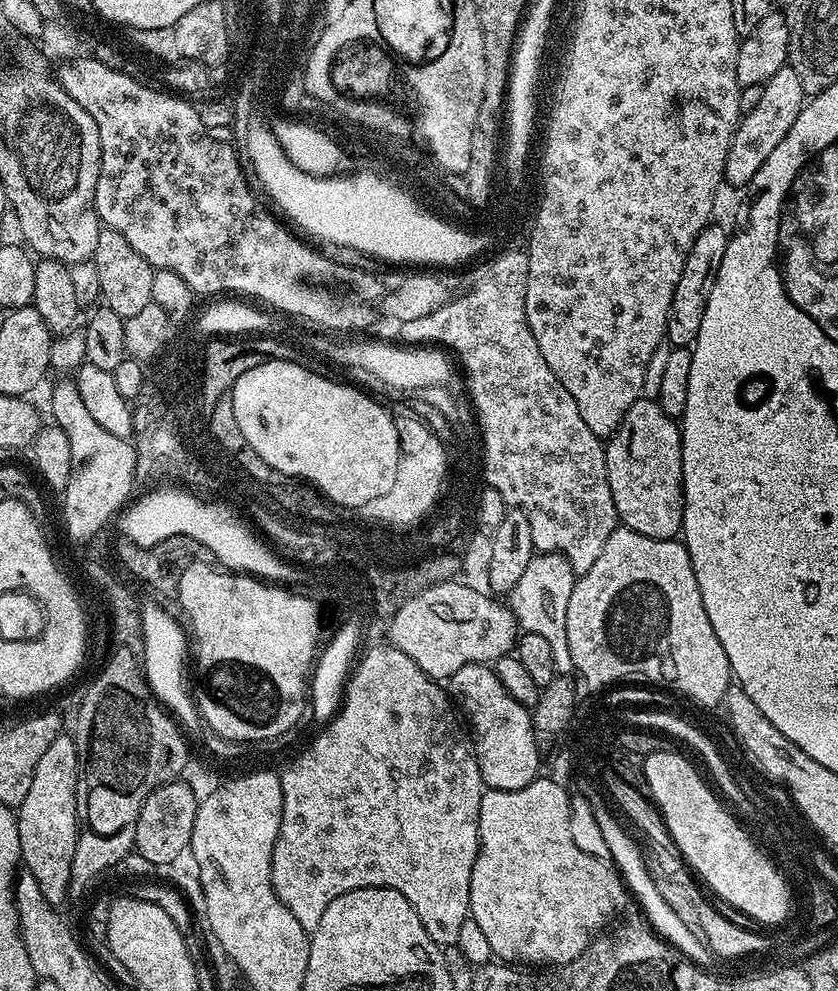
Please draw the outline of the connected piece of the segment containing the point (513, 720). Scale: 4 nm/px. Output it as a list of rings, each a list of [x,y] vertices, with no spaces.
[[[467,664],[462,666],[462,670],[454,670],[454,674],[448,677],[446,681],[446,688],[450,693],[451,699],[458,705],[466,724],[466,719],[468,719],[469,725],[467,724],[467,727],[470,729],[470,740],[474,745],[478,770],[482,774],[485,789],[522,790],[522,786],[530,786],[530,782],[538,779],[541,775],[542,754],[540,758],[540,748],[536,745],[538,733],[532,726],[532,713],[529,709],[522,707],[509,694],[506,686],[502,686],[502,682],[489,665]]]

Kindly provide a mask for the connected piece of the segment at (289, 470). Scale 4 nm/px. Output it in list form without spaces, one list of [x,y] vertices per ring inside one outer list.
[[[265,359],[264,364],[254,366],[252,370],[248,370],[239,377],[233,386],[233,406],[234,418],[238,418],[238,430],[242,430],[242,434],[246,438],[246,442],[250,442],[250,446],[255,452],[263,458],[274,470],[284,472],[288,476],[295,476],[301,481],[307,482],[316,490],[335,490],[335,497],[344,500],[348,504],[360,504],[360,500],[369,500],[371,496],[376,496],[376,492],[380,492],[380,488],[389,488],[389,483],[393,480],[394,465],[399,456],[399,448],[402,445],[402,432],[396,429],[396,424],[392,421],[392,416],[379,404],[376,400],[371,400],[367,396],[367,391],[361,390],[359,387],[349,385],[351,383],[340,383],[336,380],[329,380],[324,376],[320,376],[317,372],[312,372],[302,365],[295,364],[294,361]]]

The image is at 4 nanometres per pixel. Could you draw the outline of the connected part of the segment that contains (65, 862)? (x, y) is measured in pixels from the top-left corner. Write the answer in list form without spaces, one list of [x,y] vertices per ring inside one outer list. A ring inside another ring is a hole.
[[[62,734],[46,746],[46,754],[38,758],[26,798],[20,803],[16,825],[20,839],[23,867],[38,881],[46,902],[57,906],[69,899],[68,883],[72,881],[70,866],[74,862],[78,821],[76,819],[76,787],[78,786],[78,750],[73,737]]]

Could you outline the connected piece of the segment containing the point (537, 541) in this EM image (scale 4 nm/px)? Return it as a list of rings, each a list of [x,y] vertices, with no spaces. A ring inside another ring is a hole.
[[[527,251],[504,252],[489,262],[488,269],[477,278],[476,285],[469,292],[461,291],[445,305],[434,310],[433,313],[400,324],[398,330],[400,330],[401,338],[405,340],[405,342],[403,341],[405,345],[443,346],[449,353],[456,352],[455,359],[458,364],[458,359],[460,359],[461,365],[459,364],[459,367],[466,377],[470,404],[476,407],[474,416],[479,421],[480,432],[483,436],[483,479],[485,484],[498,490],[498,494],[502,494],[504,503],[508,508],[520,508],[526,514],[526,518],[530,518],[530,530],[534,533],[534,546],[537,553],[556,552],[559,556],[564,556],[566,562],[570,562],[573,572],[579,574],[590,570],[590,566],[594,566],[598,554],[602,554],[602,546],[606,546],[606,538],[610,538],[610,534],[618,526],[614,498],[610,494],[610,482],[606,478],[606,458],[604,457],[604,444],[601,437],[594,435],[590,426],[586,426],[586,422],[582,422],[582,414],[578,414],[578,406],[574,403],[574,398],[570,398],[570,390],[566,390],[566,386],[562,386],[562,382],[558,382],[558,378],[554,378],[554,370],[550,370],[550,366],[546,366],[546,358],[542,358],[542,350],[538,350],[538,342],[534,342],[534,334],[526,322],[527,281]]]

